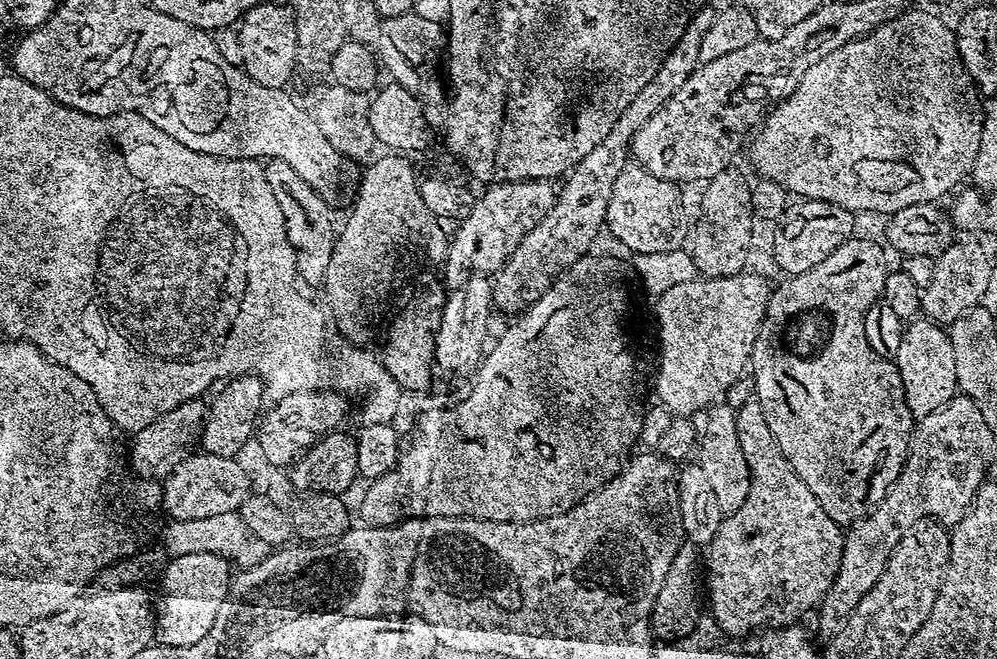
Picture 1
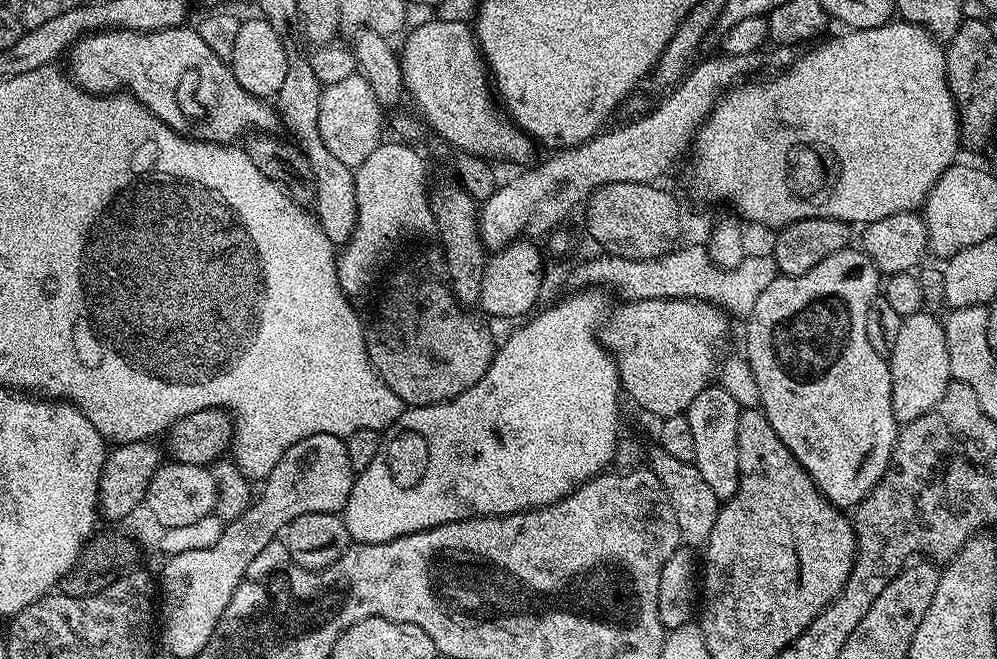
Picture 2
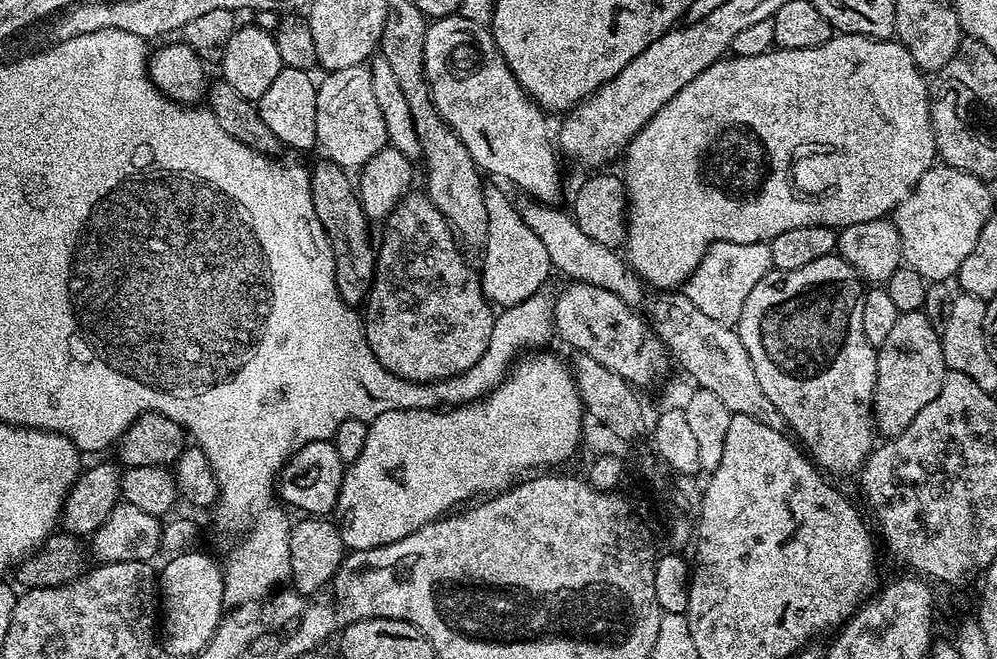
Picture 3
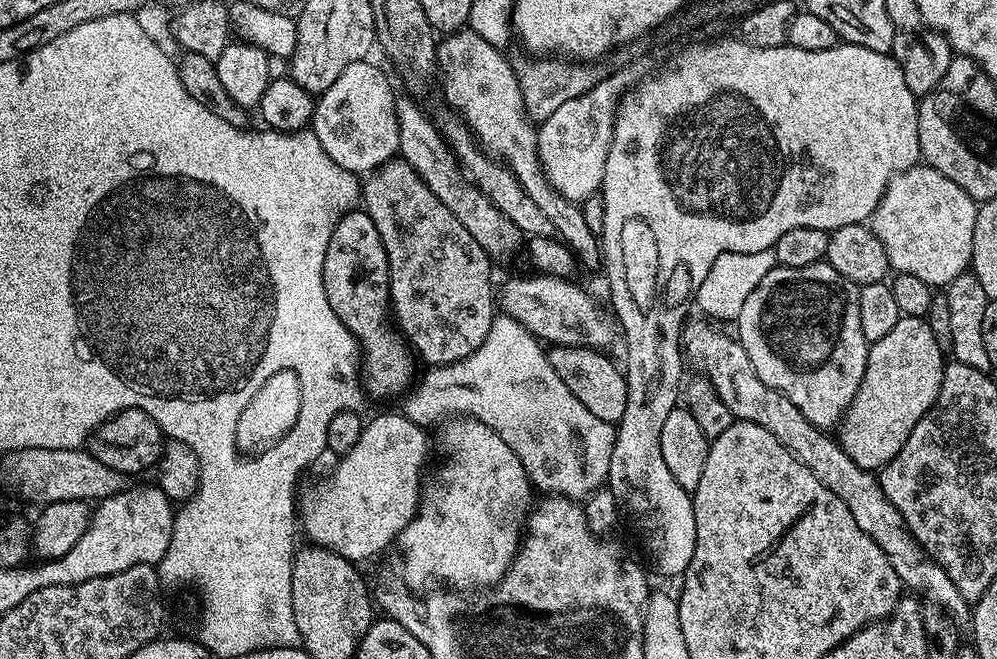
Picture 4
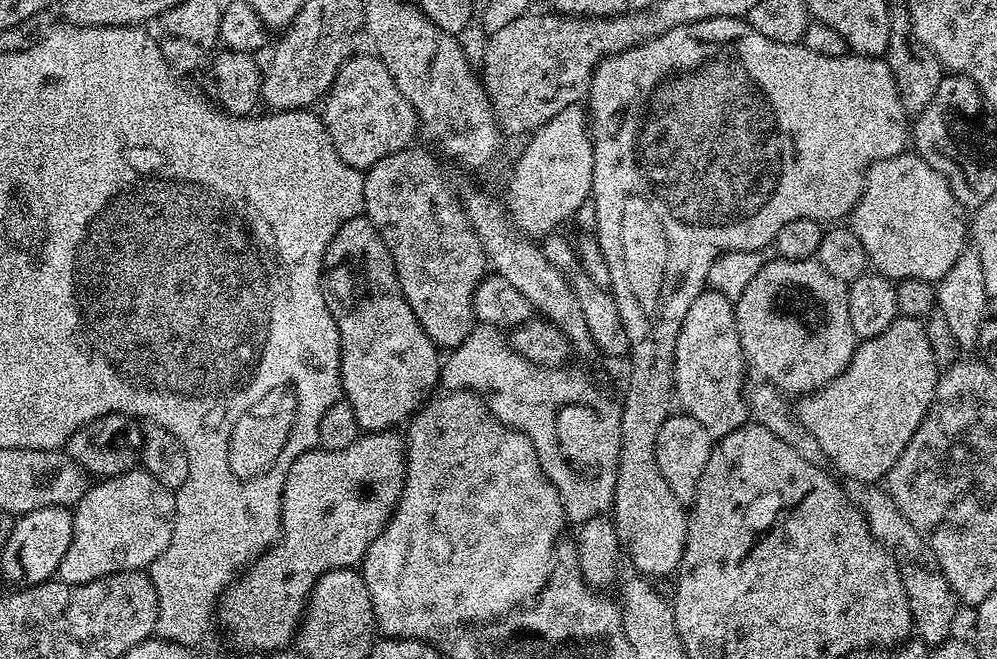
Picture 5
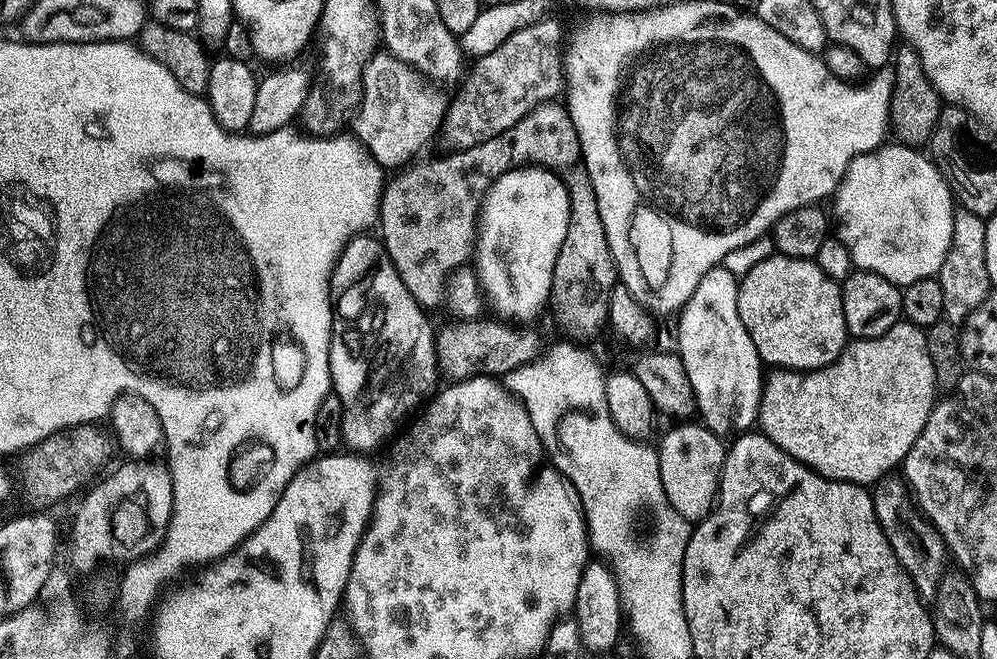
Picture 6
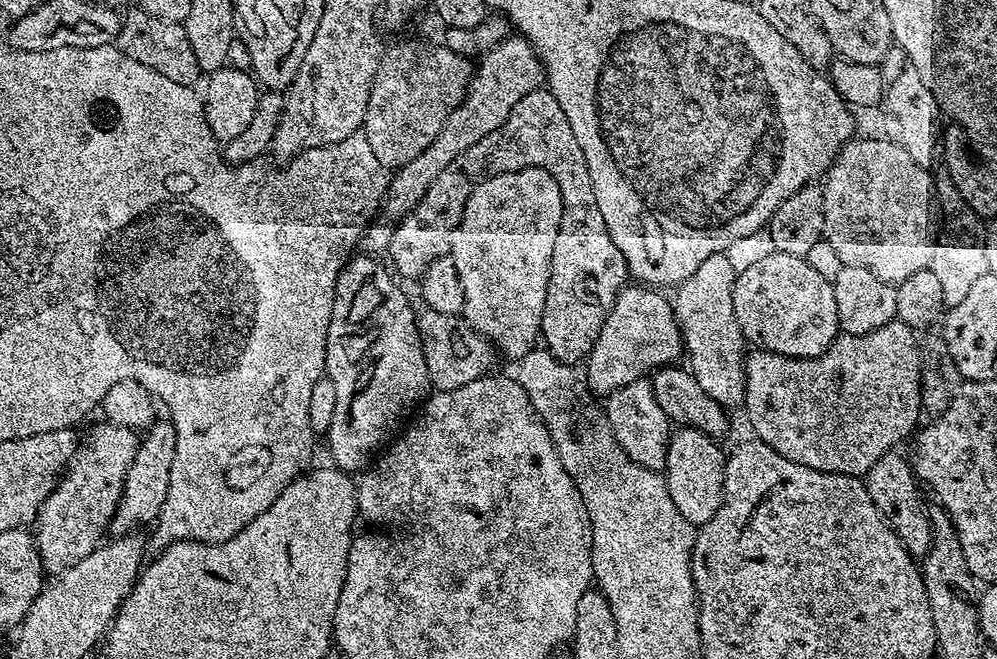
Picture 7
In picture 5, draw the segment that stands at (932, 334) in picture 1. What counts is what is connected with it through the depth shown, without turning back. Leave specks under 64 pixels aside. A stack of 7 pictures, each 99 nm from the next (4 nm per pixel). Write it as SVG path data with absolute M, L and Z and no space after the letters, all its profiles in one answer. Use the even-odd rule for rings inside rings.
M900 316L873 340L860 340L851 362L838 378L815 392L801 395L797 399L800 401L794 404L794 415L805 433L811 436L818 452L820 448L821 454L841 477L860 480L856 482L880 482L887 477L894 462L898 462L902 450L906 450L910 438L914 438L922 418L928 413L936 396L937 379L936 359L925 321Z

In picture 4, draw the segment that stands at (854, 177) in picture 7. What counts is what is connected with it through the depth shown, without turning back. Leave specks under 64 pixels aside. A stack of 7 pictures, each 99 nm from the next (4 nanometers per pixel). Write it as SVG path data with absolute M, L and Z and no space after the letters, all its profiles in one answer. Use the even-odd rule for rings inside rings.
M917 166L893 176L878 206L872 211L870 227L886 250L888 267L893 273L914 274L914 278L922 278L922 282L927 284L947 286L954 282L954 278L969 271L977 207L977 201L972 200L962 186L950 182L946 174L938 174L938 170L927 166Z

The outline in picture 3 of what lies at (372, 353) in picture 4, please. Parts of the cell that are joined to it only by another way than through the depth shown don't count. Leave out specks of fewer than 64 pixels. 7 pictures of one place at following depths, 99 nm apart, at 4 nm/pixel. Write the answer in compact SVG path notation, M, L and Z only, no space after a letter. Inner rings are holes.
M320 158L320 161L316 164L316 169L313 167L310 172L312 178L312 201L314 202L314 214L318 214L318 222L322 222L325 232L328 234L328 243L332 245L332 253L334 254L334 266L336 267L336 286L338 288L338 294L346 301L347 304L356 306L361 303L367 297L368 289L372 287L372 276L376 273L376 254L378 251L377 245L374 243L374 236L372 240L372 232L370 227L370 221L368 215L364 213L364 208L360 204L360 198L357 189L348 181L349 173L345 169L340 168L336 164L333 164L331 160L327 158Z

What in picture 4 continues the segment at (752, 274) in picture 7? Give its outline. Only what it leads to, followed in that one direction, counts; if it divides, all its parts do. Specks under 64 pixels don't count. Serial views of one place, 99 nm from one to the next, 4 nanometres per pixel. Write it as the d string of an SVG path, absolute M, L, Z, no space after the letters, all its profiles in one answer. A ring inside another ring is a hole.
M827 262L797 268L777 266L758 282L758 286L754 286L734 322L735 335L746 350L758 378L790 398L806 422L823 430L832 430L839 425L840 417L866 374L870 341L862 334L862 322L858 319L859 297L857 285L842 278L842 274Z

